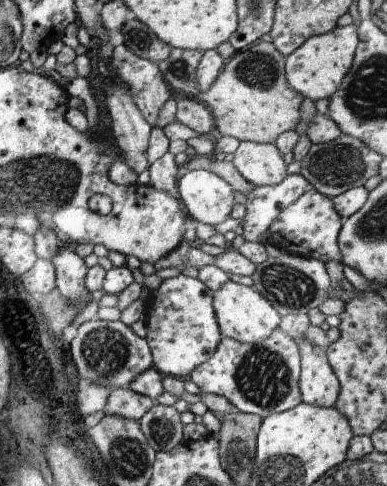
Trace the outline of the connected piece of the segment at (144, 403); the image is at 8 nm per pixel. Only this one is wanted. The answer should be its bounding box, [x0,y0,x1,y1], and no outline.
[104,387,156,421]

